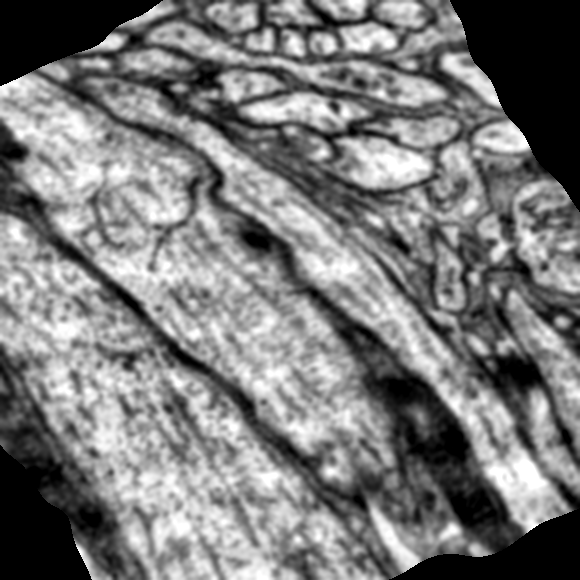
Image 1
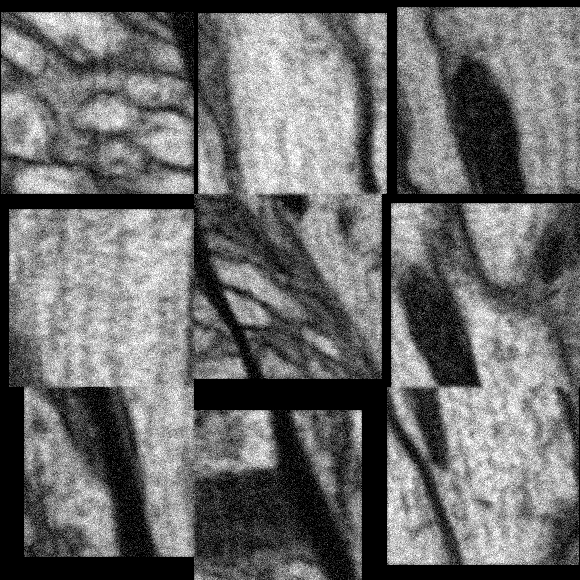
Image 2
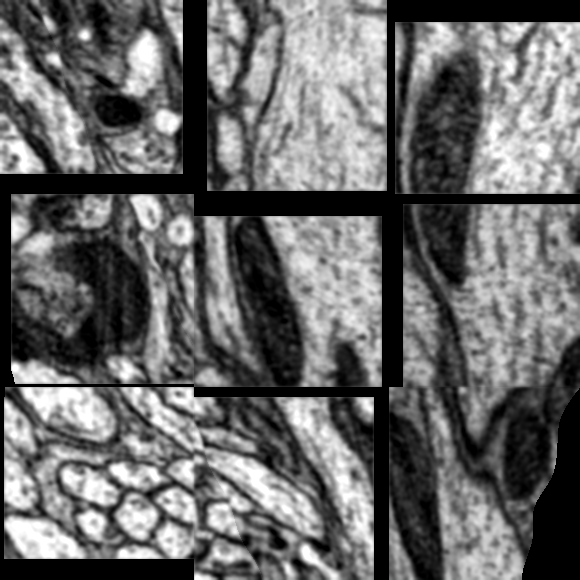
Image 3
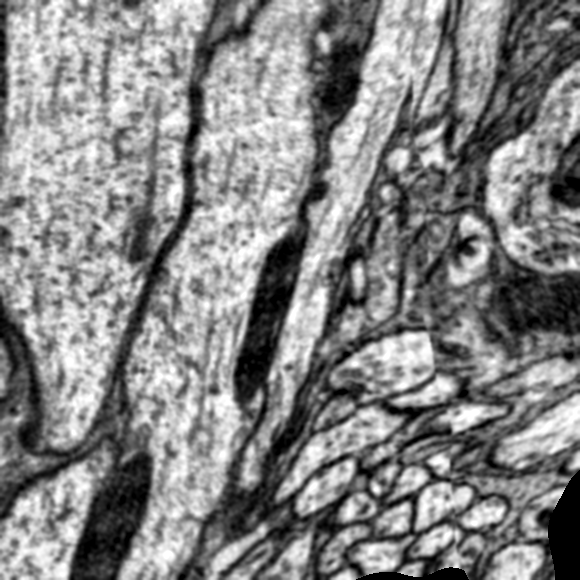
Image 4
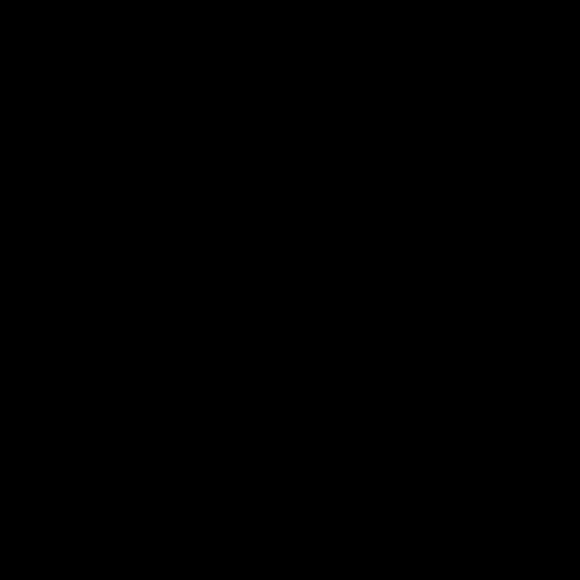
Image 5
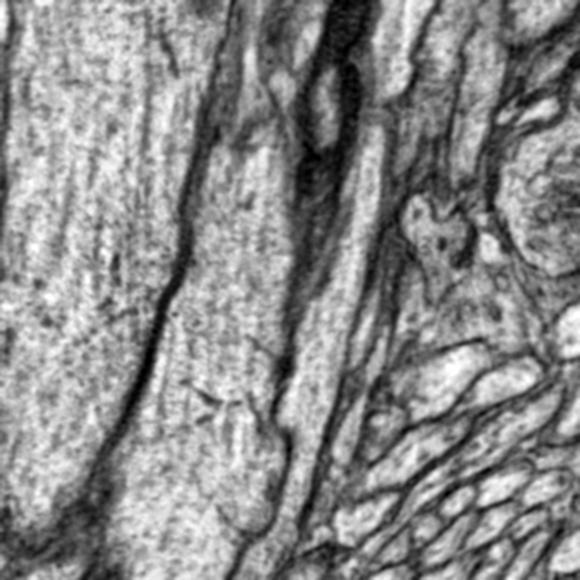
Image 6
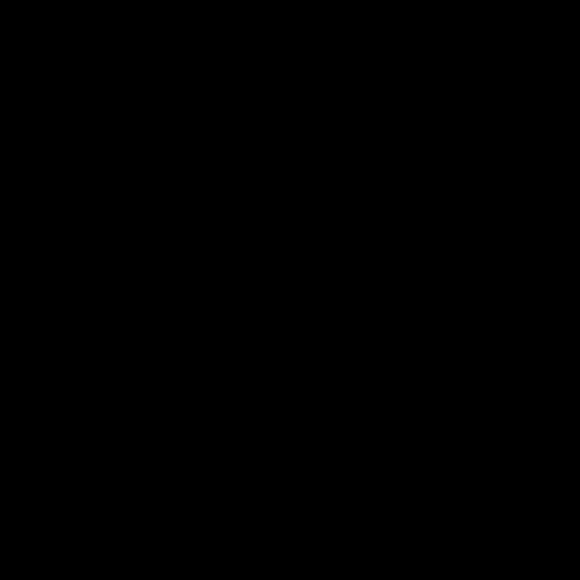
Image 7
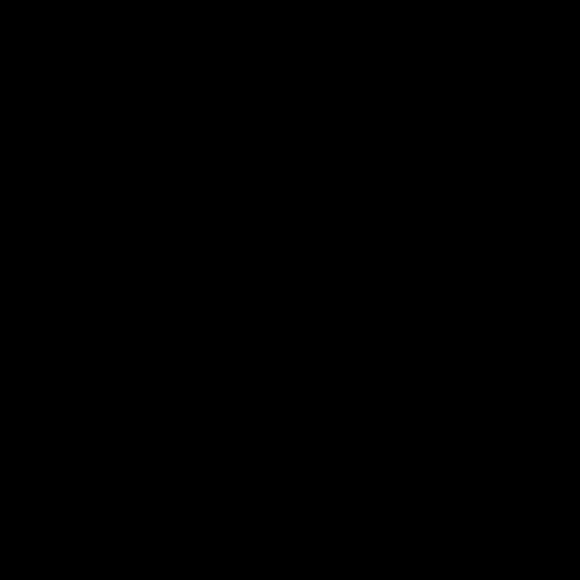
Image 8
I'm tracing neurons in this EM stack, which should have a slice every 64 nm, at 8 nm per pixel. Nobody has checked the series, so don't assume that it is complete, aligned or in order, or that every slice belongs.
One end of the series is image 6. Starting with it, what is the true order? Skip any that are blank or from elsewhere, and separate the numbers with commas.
6, 1, 4, 2, 3

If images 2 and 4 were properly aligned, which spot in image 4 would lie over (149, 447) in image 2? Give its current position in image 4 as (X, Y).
(399, 78)

